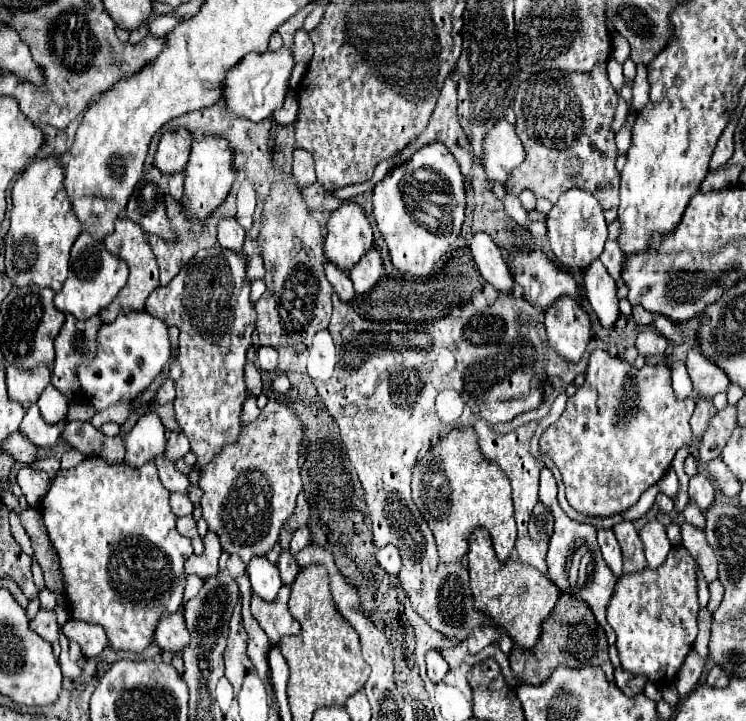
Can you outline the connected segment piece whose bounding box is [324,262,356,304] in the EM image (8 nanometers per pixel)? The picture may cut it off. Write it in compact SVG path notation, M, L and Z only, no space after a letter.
M328 262L324 264L324 270L326 270L328 282L334 286L336 294L340 296L340 300L346 302L346 304L352 304L352 300L356 298L356 290L354 290L352 280L348 278L348 274L346 272L340 272L334 264L328 264Z

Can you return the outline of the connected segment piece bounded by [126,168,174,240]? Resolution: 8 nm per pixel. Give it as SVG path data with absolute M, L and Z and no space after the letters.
M152 168L148 170L140 182L136 184L128 206L126 206L126 218L142 226L148 234L158 234L168 240L174 238L174 234L168 228L168 220L164 216L164 194L160 188L160 170Z

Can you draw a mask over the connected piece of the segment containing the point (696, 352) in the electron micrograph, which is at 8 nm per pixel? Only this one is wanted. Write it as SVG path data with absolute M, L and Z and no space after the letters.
M694 348L688 352L686 366L692 380L694 396L712 400L716 394L728 390L730 380L724 376L724 372L720 372L720 368L716 368L716 364L712 364L710 360L704 360L700 348Z

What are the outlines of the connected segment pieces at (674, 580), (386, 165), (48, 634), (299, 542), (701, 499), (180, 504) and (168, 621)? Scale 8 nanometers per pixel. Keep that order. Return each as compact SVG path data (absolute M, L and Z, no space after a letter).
M682 546L672 548L672 554L656 570L646 568L640 574L620 576L608 606L608 624L616 632L622 668L658 686L674 682L688 650L694 646L698 610L696 560Z
M389 158L382 161L375 168L374 174L372 178L370 179L370 182L372 182L372 184L374 184L375 186L377 182L381 181L386 176L386 174L390 171L389 169L393 168L393 166L394 166L393 158Z
M40 610L36 618L30 622L30 628L42 636L48 642L58 642L60 640L60 624L56 622L56 614L48 610Z
M298 528L298 530L294 532L292 540L290 540L290 552L292 552L292 554L300 552L308 542L310 542L310 532L308 532L308 528L302 528L302 530Z
M696 474L694 478L690 478L690 488L688 488L688 496L690 500L702 510L702 512L708 512L708 508L712 506L714 502L714 484L710 478L706 476L700 476Z
M170 496L170 508L172 508L174 516L188 516L194 510L188 496Z
M176 612L176 616L166 616L160 620L160 628L156 628L154 642L160 646L162 652L180 654L190 644L190 634L184 624L184 614Z

